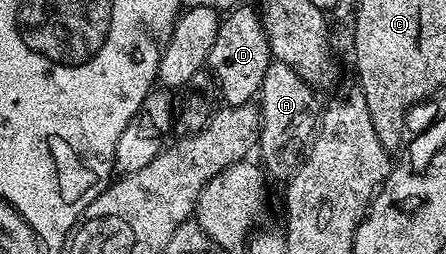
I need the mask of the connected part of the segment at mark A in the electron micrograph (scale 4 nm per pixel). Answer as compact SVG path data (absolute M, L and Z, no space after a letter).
M273 60L262 79L258 94L260 110L260 140L258 142L259 160L269 174L276 177L291 178L309 148L318 128L316 97L311 85L298 76L286 63Z

